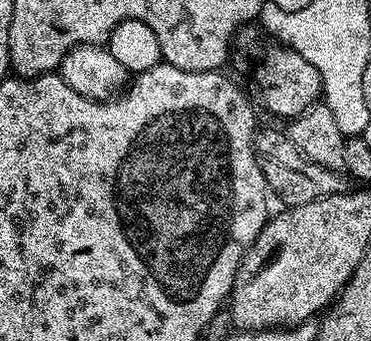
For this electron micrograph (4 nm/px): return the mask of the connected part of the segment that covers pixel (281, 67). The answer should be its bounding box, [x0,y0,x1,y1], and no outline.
[233,27,323,119]

